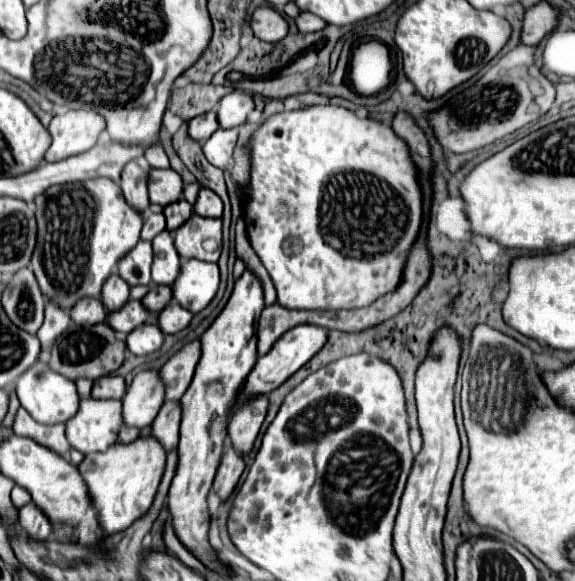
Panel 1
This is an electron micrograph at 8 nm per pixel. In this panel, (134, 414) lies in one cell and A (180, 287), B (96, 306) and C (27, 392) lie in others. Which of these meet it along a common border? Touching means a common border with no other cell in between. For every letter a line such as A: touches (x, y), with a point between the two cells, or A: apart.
A: apart
B: apart
C: apart

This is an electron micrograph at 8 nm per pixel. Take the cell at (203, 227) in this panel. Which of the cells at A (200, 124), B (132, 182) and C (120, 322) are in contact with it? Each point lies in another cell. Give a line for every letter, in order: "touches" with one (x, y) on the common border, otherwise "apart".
A: apart
B: apart
C: apart

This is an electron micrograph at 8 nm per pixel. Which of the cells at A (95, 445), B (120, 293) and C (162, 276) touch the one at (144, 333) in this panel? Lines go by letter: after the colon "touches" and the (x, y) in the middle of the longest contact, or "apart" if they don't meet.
A: apart
B: apart
C: apart

